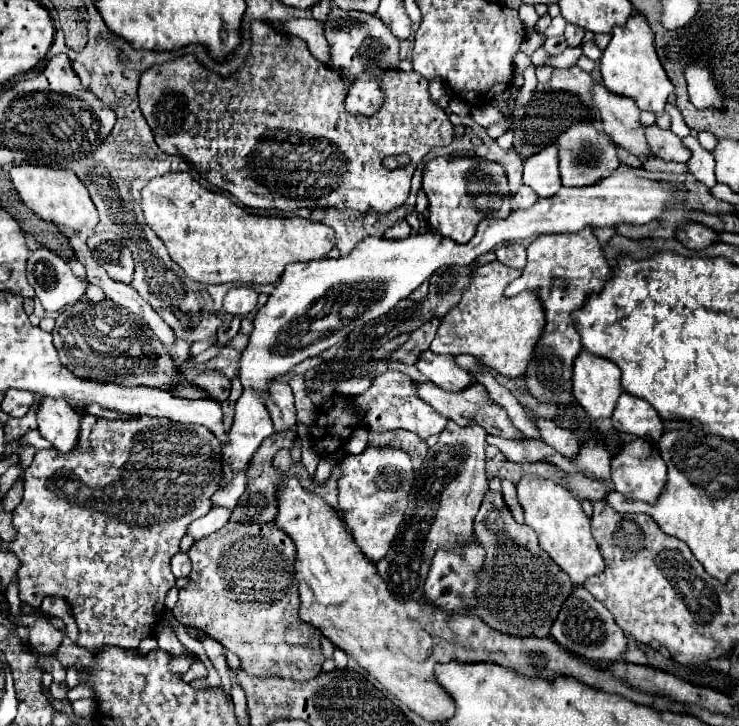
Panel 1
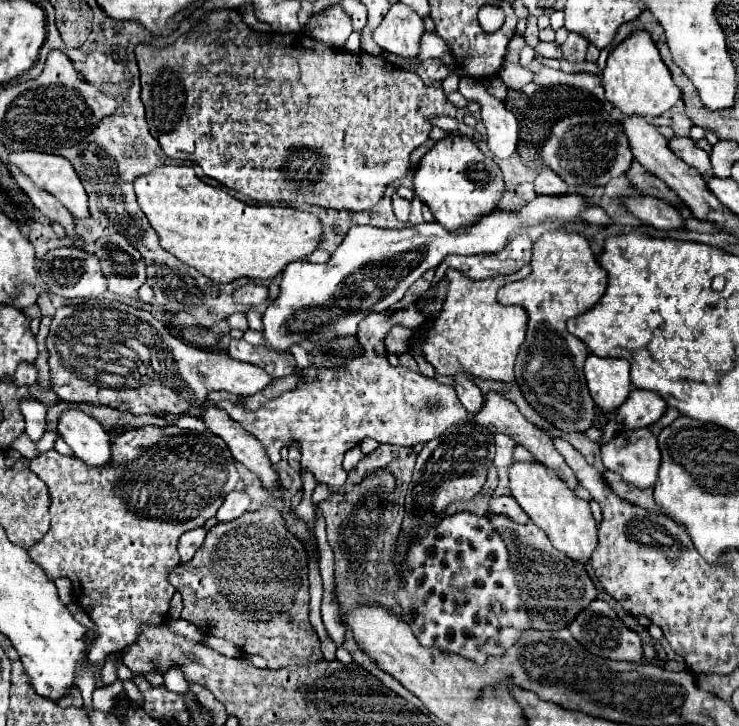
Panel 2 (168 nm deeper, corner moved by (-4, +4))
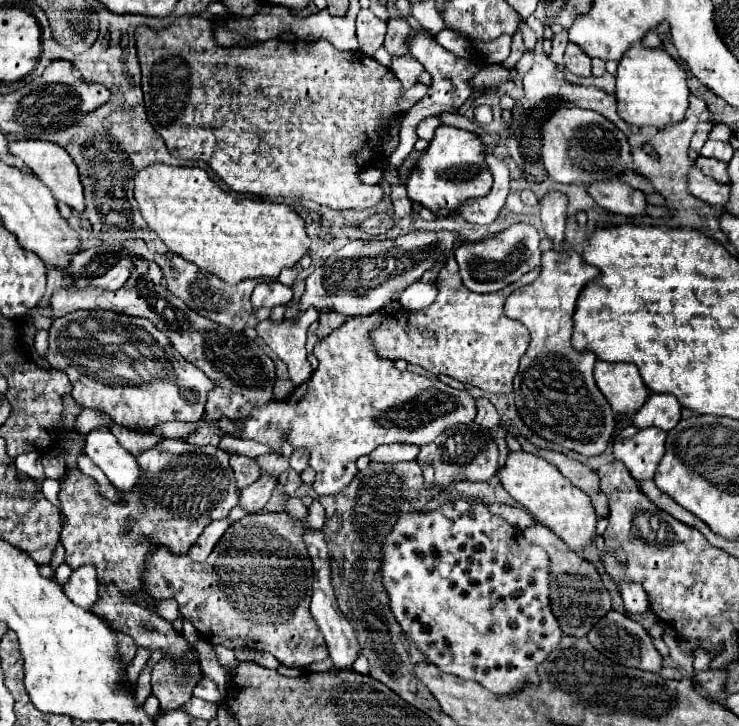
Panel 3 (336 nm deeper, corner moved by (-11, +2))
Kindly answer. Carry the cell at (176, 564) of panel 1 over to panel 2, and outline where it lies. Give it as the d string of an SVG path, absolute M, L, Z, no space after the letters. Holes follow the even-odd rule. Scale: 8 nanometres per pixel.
M195 528L195 530L185 532L179 538L179 556L181 556L181 562L187 562L201 548L201 544L205 542L205 536L207 536L205 528Z

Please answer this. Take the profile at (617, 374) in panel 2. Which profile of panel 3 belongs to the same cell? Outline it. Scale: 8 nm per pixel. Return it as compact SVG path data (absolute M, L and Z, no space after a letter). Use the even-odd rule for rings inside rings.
M598 360L594 366L594 380L610 408L620 414L640 410L650 394L634 364Z

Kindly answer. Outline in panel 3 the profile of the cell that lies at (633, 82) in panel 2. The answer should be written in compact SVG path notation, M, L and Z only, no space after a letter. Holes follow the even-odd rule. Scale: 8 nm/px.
M636 44L628 48L616 72L616 102L618 114L632 126L658 126L680 122L688 110L690 90L686 86L686 72L662 48L644 48Z

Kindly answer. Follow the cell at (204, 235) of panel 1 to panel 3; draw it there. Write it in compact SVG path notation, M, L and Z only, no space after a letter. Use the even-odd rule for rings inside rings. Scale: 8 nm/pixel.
M154 164L140 170L134 178L134 198L142 212L142 218L158 234L158 238L178 256L196 264L200 270L216 274L228 284L238 284L246 278L278 278L280 270L292 268L310 250L310 236L306 234L304 218L288 204L264 202L264 200L236 200L210 180L202 168L178 168L166 164Z

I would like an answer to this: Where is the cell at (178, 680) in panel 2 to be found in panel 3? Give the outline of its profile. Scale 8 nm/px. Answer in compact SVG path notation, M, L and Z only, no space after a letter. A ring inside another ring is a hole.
M206 676L196 685L192 696L198 696L198 698L204 698L204 700L213 703L219 703L223 700L215 682Z

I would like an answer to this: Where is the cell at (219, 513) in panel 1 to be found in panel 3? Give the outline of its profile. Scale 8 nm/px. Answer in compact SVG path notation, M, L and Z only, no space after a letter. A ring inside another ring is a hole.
M268 474L260 476L252 486L240 490L240 506L248 514L260 512L264 508L264 504L268 502L274 488L276 488L276 478L274 476L268 476Z

